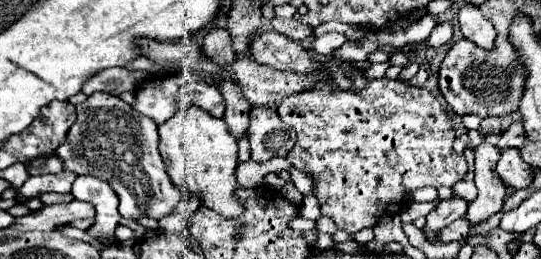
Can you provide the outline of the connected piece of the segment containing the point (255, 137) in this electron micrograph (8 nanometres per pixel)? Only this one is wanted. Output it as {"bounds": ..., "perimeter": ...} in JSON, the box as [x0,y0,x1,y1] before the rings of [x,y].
{"bounds":[248,107,296,163],"perimeter":[[[252,107],[248,137],[252,147],[252,161],[256,163],[264,163],[274,157],[286,159],[296,145],[294,129],[282,123],[276,109]]]}

